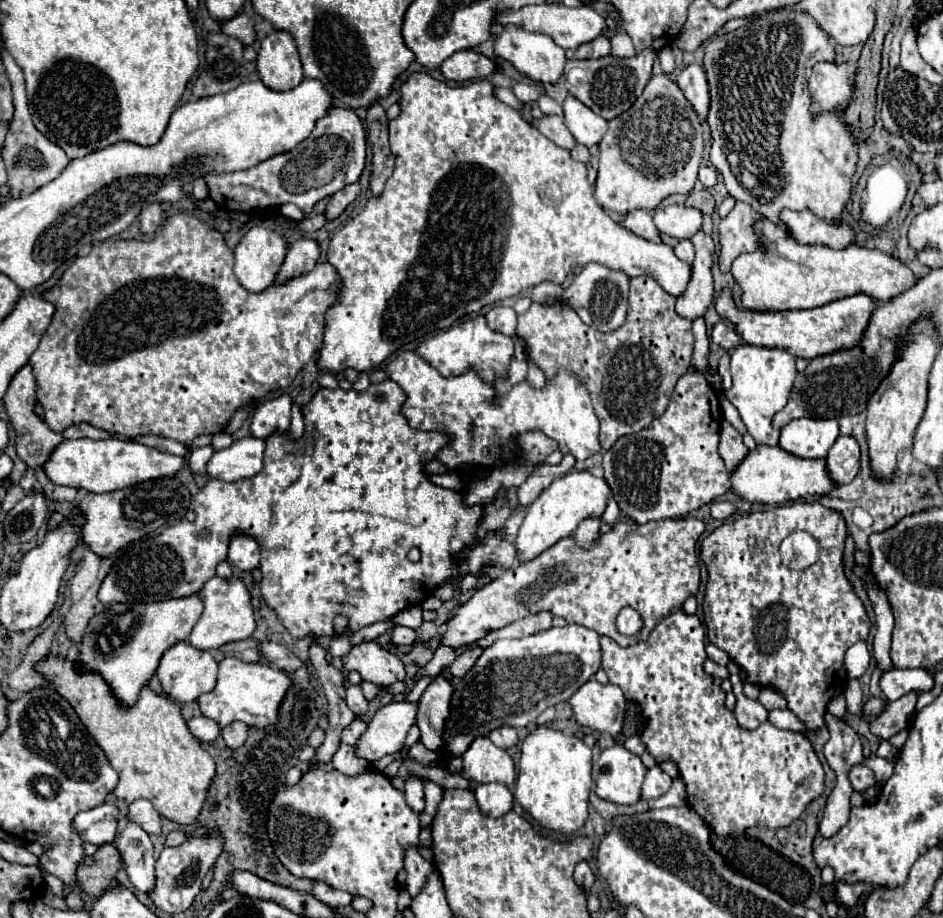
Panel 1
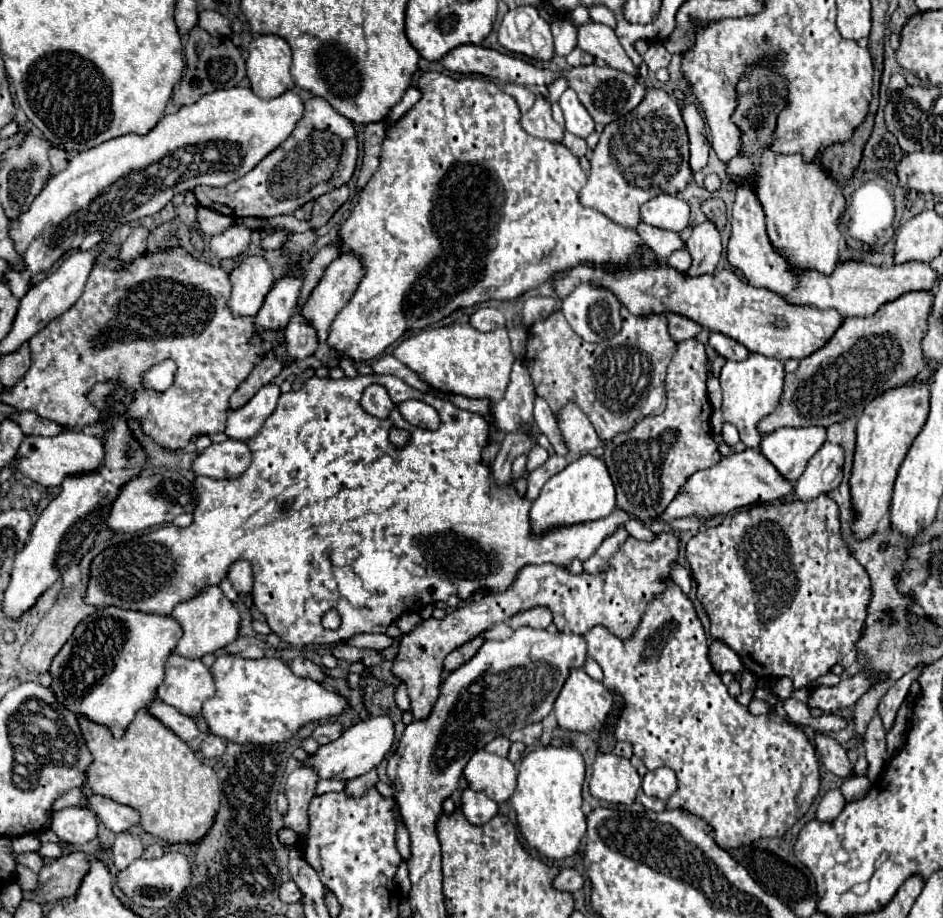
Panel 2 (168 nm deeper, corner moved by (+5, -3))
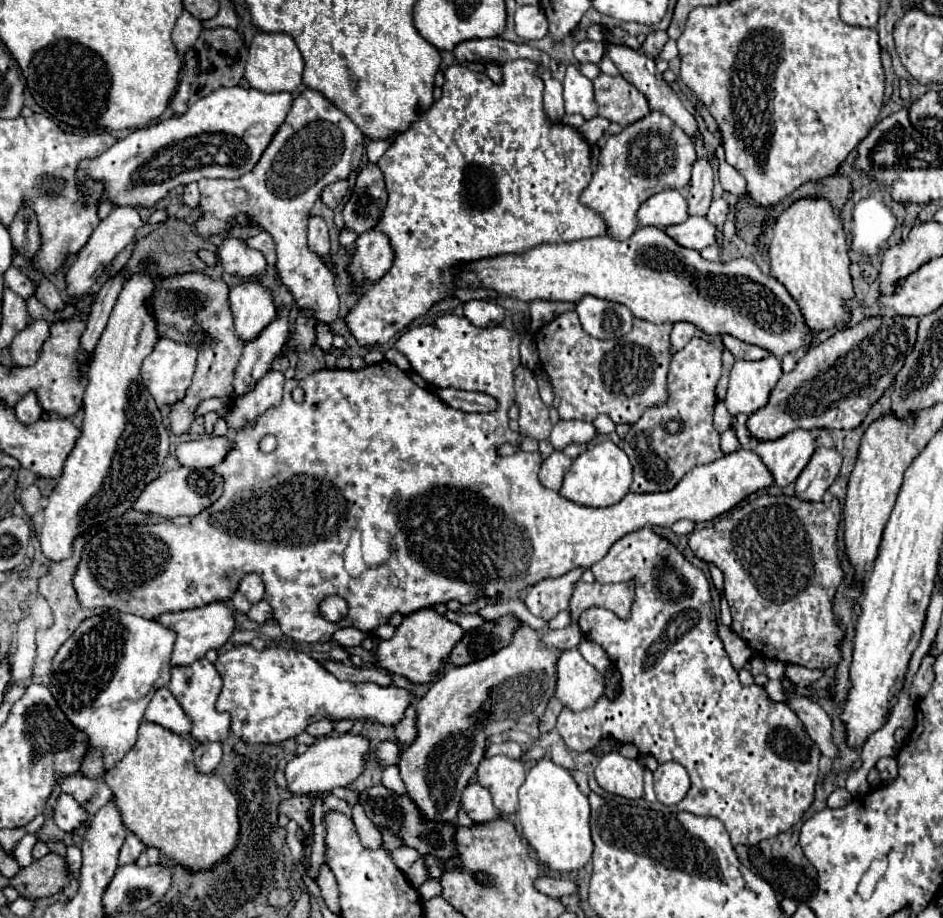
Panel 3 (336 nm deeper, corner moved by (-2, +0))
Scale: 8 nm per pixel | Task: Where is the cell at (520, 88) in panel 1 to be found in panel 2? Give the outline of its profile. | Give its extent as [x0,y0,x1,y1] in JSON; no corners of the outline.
[546,78,568,102]

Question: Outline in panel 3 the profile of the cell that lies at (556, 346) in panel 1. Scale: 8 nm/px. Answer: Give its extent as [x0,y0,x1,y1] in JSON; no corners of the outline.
[535,311,673,425]

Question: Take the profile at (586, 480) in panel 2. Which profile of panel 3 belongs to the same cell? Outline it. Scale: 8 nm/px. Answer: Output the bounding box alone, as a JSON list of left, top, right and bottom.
[559,439,633,507]

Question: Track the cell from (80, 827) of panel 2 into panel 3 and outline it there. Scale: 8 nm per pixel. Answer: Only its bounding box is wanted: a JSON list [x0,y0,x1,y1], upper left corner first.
[53,793,89,833]

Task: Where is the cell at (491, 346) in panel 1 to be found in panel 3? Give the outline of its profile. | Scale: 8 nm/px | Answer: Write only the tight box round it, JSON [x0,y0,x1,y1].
[73,315,773,643]

